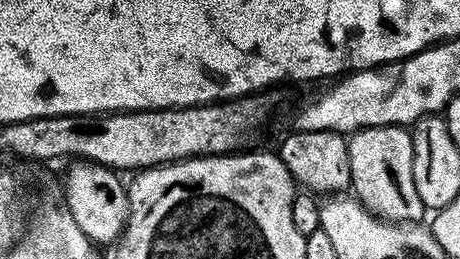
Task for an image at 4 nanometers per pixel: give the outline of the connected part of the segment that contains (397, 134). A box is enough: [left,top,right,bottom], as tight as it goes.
[348,125,428,223]

